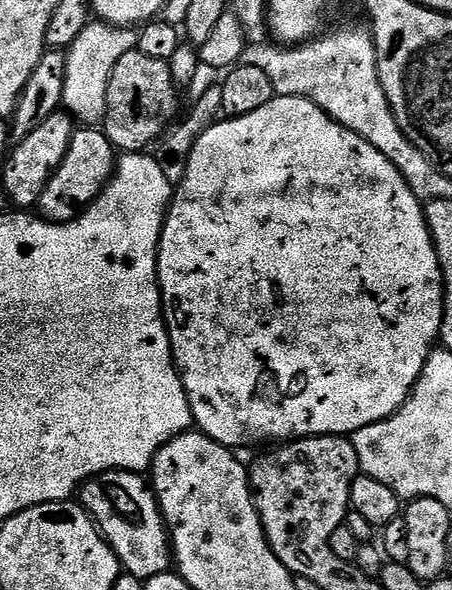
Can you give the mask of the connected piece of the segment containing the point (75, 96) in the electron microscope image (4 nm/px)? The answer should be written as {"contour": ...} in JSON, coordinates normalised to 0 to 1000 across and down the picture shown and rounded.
{"contour":[[[201,36],[142,88],[142,117],[135,136],[135,173],[142,186],[188,212],[217,210],[232,192],[235,144],[241,127],[263,97],[296,85],[296,58],[252,46],[248,41]]]}

